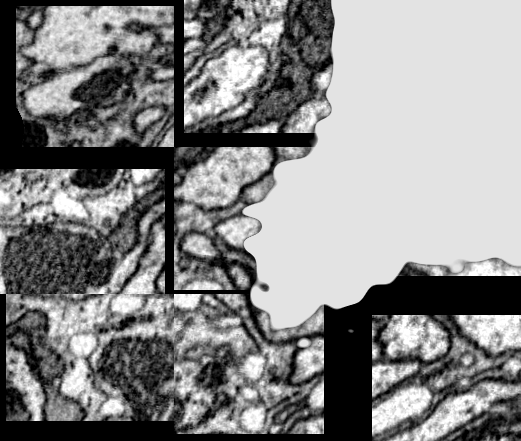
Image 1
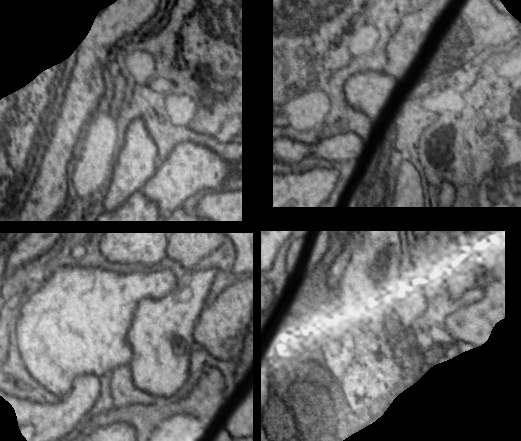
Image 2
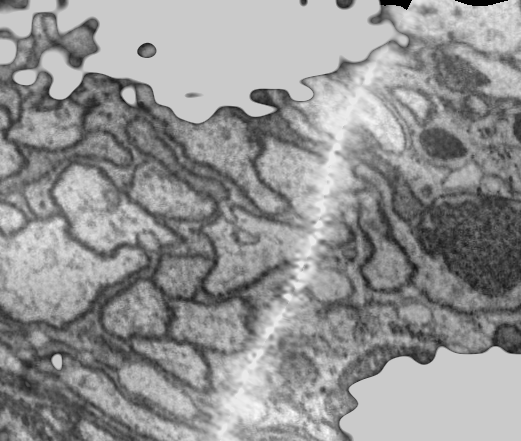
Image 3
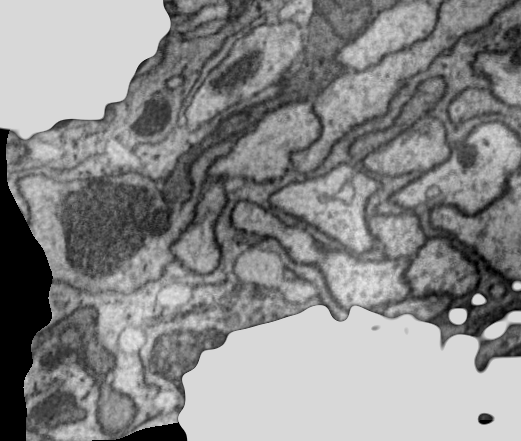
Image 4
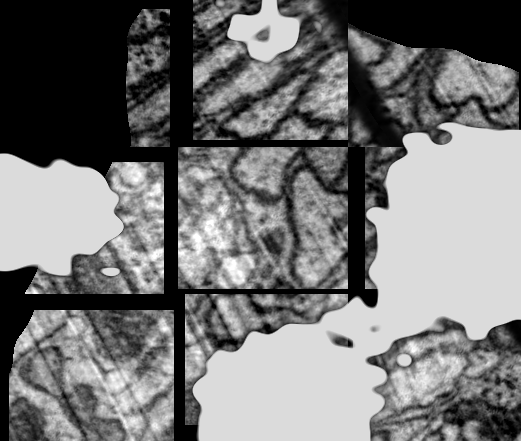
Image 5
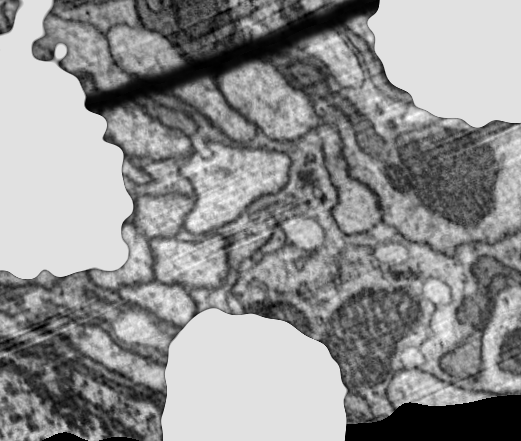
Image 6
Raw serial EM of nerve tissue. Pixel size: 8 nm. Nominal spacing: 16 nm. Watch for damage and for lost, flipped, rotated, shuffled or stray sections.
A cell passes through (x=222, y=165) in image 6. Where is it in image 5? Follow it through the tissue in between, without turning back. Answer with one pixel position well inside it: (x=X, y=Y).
(x=315, y=209)

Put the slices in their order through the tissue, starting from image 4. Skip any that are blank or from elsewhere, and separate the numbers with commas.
4, 2, 1, 3, 5, 6

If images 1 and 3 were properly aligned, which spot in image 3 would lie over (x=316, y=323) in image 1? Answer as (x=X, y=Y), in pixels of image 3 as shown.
(x=188, y=331)

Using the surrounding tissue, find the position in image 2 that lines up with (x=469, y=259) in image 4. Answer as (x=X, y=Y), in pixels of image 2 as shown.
(x=120, y=261)

